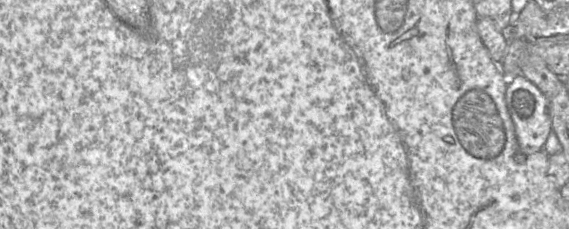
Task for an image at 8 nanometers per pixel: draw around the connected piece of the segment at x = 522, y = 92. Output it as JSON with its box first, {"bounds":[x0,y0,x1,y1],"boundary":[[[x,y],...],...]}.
{"bounds":[505,74,552,152],"boundary":[[[523,74],[508,78],[505,99],[520,150],[538,152],[552,132],[550,99]]]}

